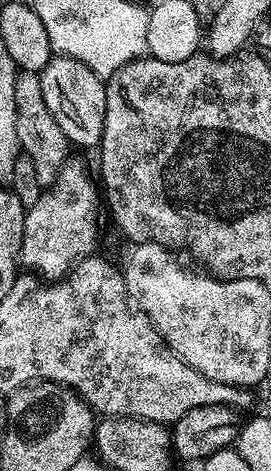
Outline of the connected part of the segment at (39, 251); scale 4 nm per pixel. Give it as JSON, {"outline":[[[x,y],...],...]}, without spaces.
{"outline":[[[66,162],[61,167],[56,183],[51,186],[53,193],[41,195],[39,202],[27,209],[23,222],[20,267],[45,282],[66,279],[76,264],[94,255],[96,249],[93,247],[97,244],[99,192],[84,166],[73,163]]]}

